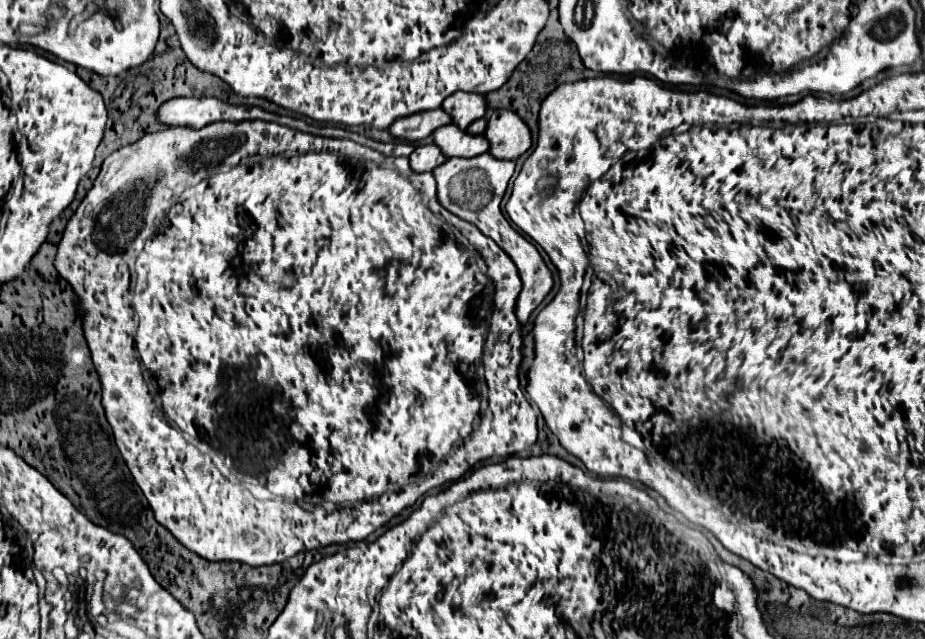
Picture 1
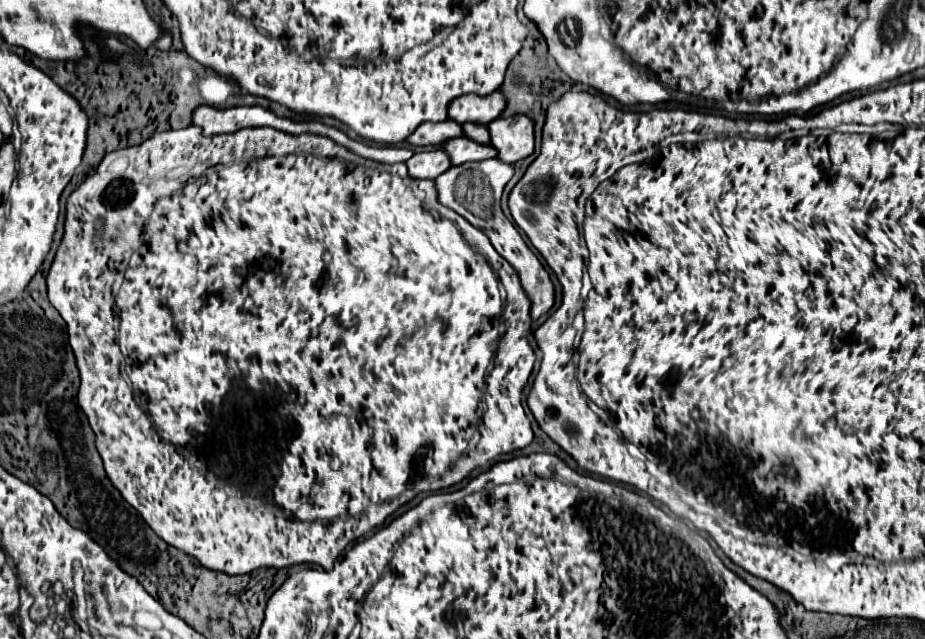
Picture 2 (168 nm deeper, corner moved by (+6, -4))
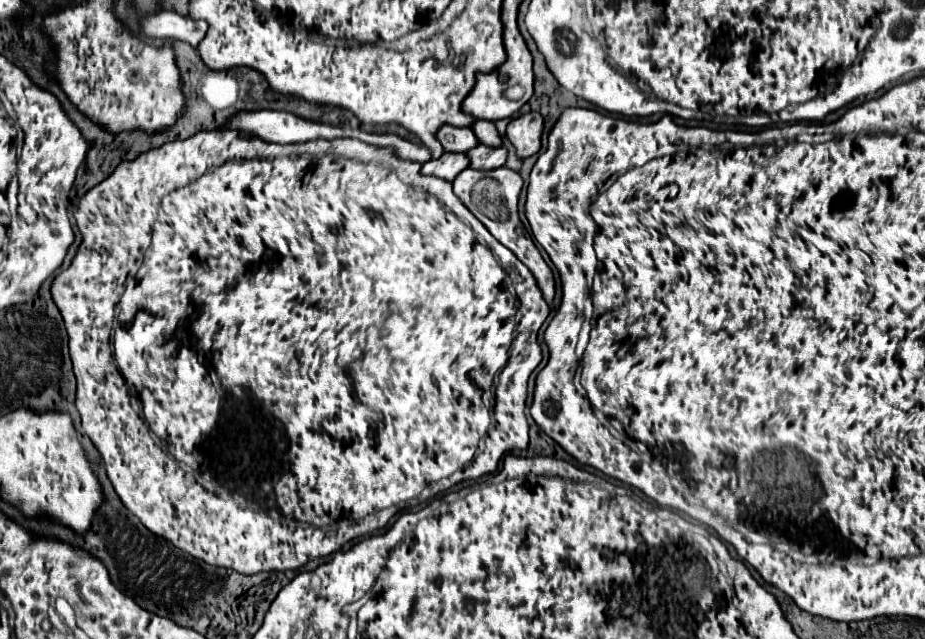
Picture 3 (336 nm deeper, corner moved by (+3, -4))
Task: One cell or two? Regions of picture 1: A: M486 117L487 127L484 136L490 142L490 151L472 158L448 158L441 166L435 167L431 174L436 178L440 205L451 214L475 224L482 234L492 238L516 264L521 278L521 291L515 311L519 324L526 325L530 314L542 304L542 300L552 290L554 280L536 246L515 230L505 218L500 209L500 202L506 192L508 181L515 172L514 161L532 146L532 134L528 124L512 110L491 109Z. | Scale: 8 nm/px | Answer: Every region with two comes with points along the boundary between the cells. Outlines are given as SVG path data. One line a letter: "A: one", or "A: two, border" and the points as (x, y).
A: two, border (488, 153), (495, 157), (511, 159), (513, 161)

